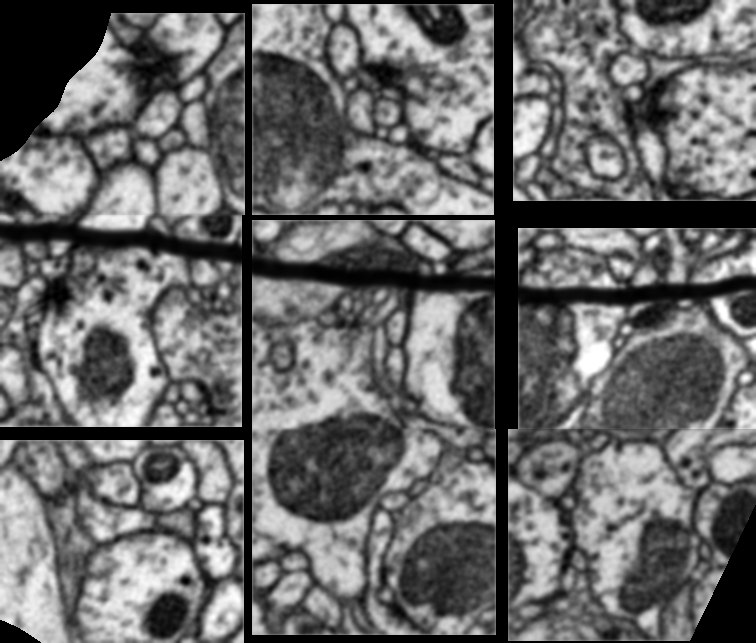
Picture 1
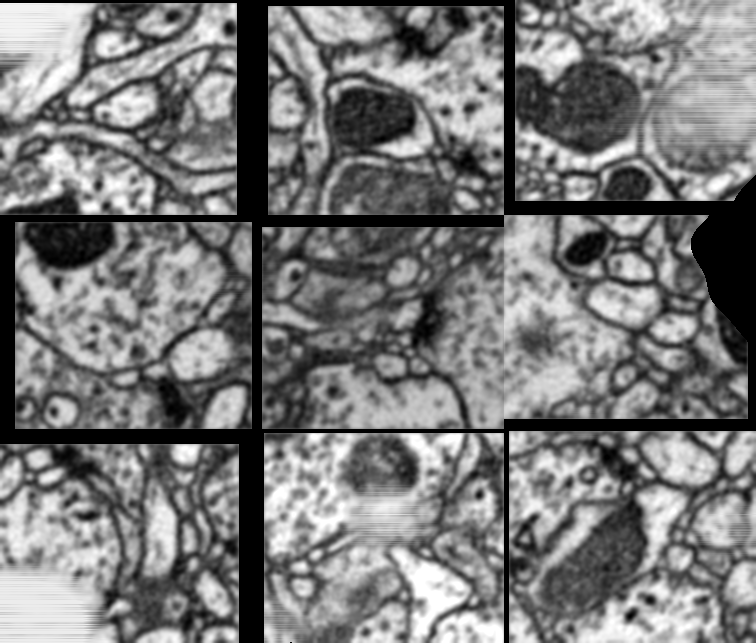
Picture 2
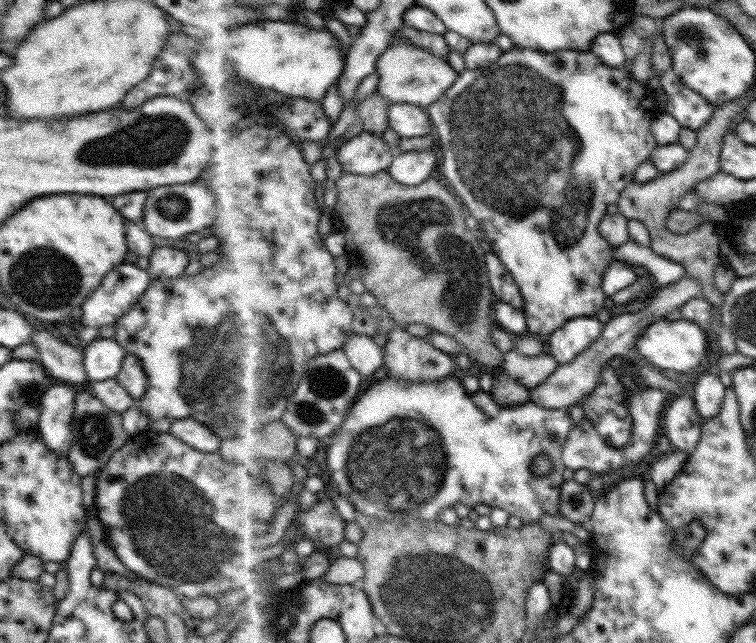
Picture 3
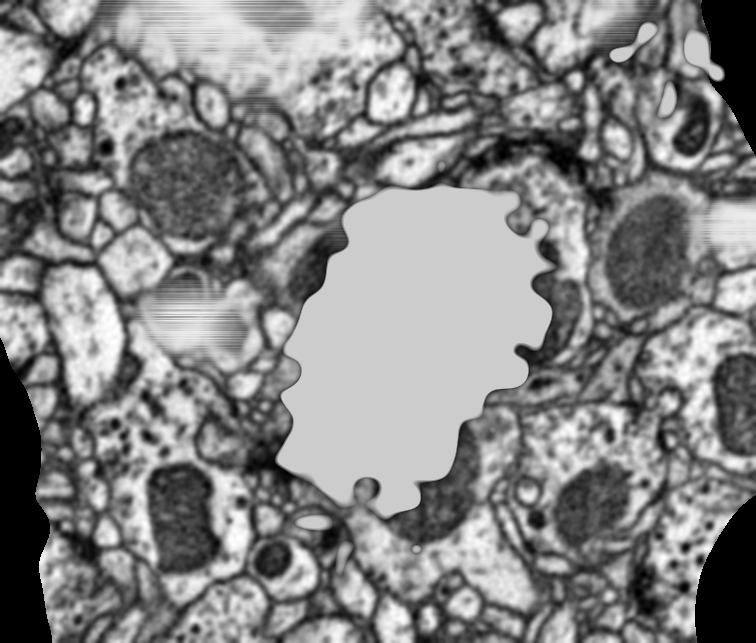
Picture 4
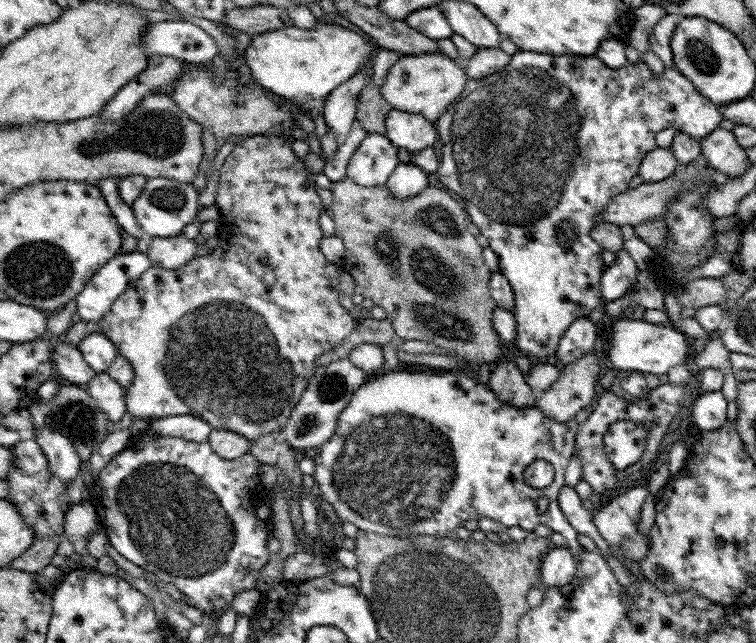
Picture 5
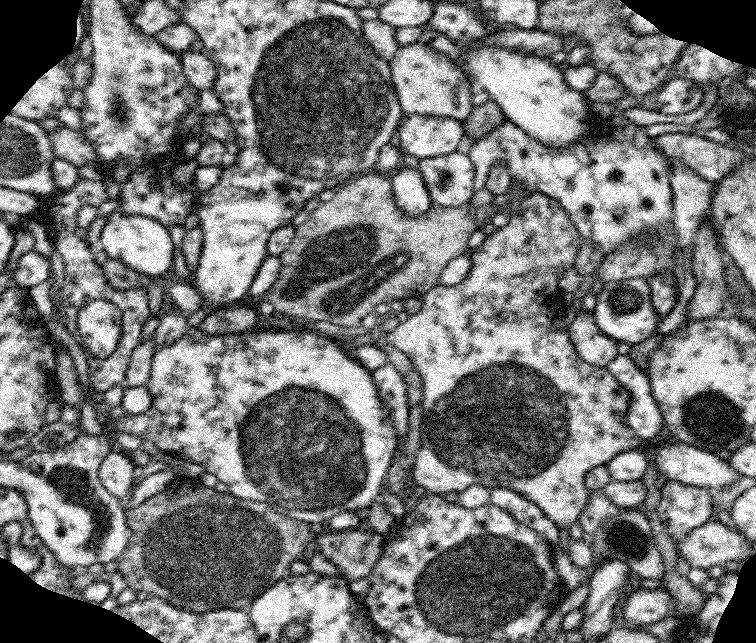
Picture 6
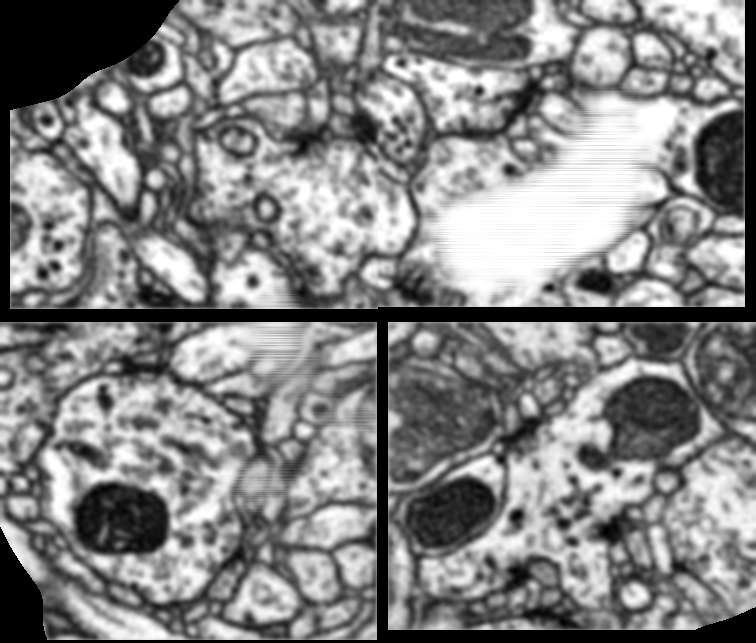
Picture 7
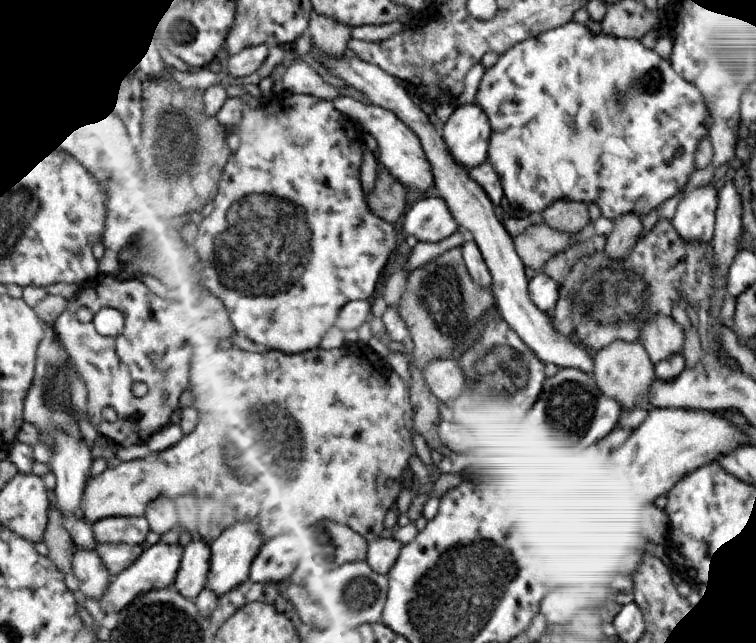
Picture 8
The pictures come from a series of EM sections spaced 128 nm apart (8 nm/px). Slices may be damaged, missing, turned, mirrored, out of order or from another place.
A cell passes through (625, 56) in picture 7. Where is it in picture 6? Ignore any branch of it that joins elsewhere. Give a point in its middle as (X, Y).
(507, 403)

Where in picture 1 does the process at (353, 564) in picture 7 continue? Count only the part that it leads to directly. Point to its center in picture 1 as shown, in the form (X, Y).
(190, 190)

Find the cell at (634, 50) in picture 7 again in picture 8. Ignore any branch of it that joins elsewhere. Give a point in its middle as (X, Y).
(94, 577)

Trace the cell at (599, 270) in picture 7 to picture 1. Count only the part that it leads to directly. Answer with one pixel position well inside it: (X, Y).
(216, 482)

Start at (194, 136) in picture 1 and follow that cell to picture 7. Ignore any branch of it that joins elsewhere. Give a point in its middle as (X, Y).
(315, 573)

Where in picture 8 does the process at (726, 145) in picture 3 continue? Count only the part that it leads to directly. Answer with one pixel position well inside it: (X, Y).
(694, 218)

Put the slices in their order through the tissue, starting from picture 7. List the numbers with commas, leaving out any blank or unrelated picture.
7, 2, 8, 4, 1, 6, 5, 3

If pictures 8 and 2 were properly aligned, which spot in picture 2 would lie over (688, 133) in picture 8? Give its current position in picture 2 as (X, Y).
(34, 165)

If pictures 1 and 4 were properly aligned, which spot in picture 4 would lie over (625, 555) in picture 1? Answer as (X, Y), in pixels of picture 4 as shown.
(714, 410)

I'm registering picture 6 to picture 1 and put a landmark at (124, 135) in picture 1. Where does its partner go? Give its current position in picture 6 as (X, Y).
(434, 0)

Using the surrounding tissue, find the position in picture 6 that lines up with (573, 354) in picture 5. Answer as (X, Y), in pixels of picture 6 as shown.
(186, 270)

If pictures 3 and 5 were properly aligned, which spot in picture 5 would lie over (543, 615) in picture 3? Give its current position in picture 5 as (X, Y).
(544, 623)

